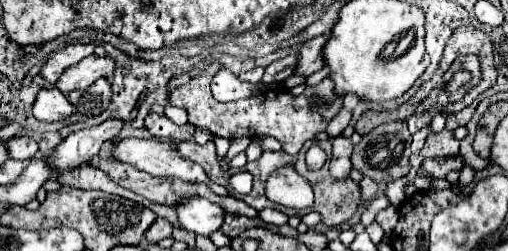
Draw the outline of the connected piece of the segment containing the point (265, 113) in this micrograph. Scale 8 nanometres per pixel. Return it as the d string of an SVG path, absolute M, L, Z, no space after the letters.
M212 60L208 62L206 70L198 76L194 76L188 84L178 86L170 90L168 98L172 106L180 106L188 110L188 120L196 128L206 128L214 136L220 138L262 138L262 136L274 136L280 140L282 150L288 154L298 154L302 144L306 140L312 140L316 132L326 130L326 126L308 126L312 118L302 118L302 112L326 112L330 116L336 116L342 108L342 96L334 94L334 82L330 78L324 78L316 86L306 86L306 90L300 96L294 96L288 90L272 90L272 92L262 92L246 100L236 100L236 102L216 102L212 92L210 92L210 82L214 74L220 70L220 62Z

